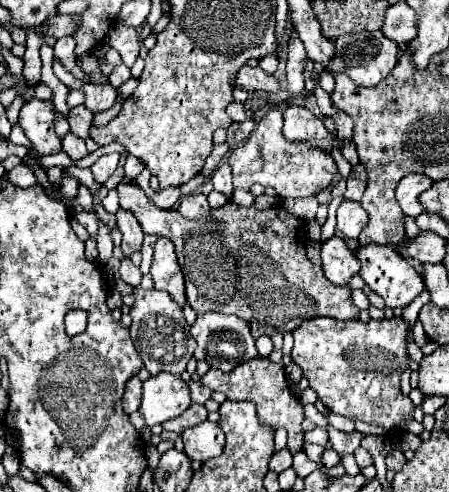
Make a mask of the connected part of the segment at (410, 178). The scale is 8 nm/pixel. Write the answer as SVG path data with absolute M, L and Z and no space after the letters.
M407 174L401 178L399 186L395 188L395 196L397 196L397 202L401 204L401 208L407 216L415 218L423 212L423 206L419 204L417 196L423 190L427 190L431 184L433 184L433 180L427 178L425 174Z

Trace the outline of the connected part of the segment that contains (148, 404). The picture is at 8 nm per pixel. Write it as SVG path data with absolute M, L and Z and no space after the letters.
M159 372L143 382L139 412L147 426L163 424L187 410L191 404L187 382L171 372Z

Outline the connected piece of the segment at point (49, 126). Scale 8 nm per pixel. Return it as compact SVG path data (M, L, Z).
M39 98L25 102L19 112L19 126L39 154L61 152L61 140L57 138L53 128L53 112L55 106Z

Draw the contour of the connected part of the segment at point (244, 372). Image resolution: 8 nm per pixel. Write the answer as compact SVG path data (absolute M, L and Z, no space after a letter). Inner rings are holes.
M255 358L249 362L239 364L233 372L221 372L221 370L209 370L205 376L201 376L201 382L209 386L211 390L223 392L231 400L251 400L257 406L257 418L265 426L271 428L285 428L287 430L287 448L291 454L299 452L303 448L303 406L299 398L293 394L291 384L285 378L285 366L283 364L273 364L267 358Z

